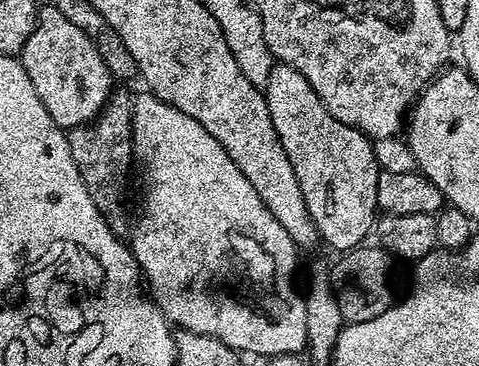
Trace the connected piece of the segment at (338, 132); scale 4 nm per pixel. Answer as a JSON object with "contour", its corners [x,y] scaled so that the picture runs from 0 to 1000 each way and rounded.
{"contour":[[[574,169],[551,257],[568,342],[576,342],[585,396],[593,396],[593,418],[601,418],[610,473],[618,473],[618,495],[626,495],[626,527],[635,538],[635,560],[643,571],[647,598],[664,628],[666,656],[674,667],[699,675],[706,691],[758,672],[770,656],[764,653],[770,642],[775,650],[785,620],[785,590],[791,585],[785,495],[793,459],[772,372],[743,355],[735,342],[718,342],[718,331],[701,331],[701,320],[685,309],[676,276],[660,265],[660,243],[651,243],[651,232],[635,221],[635,199],[610,189],[597,172]]]}

